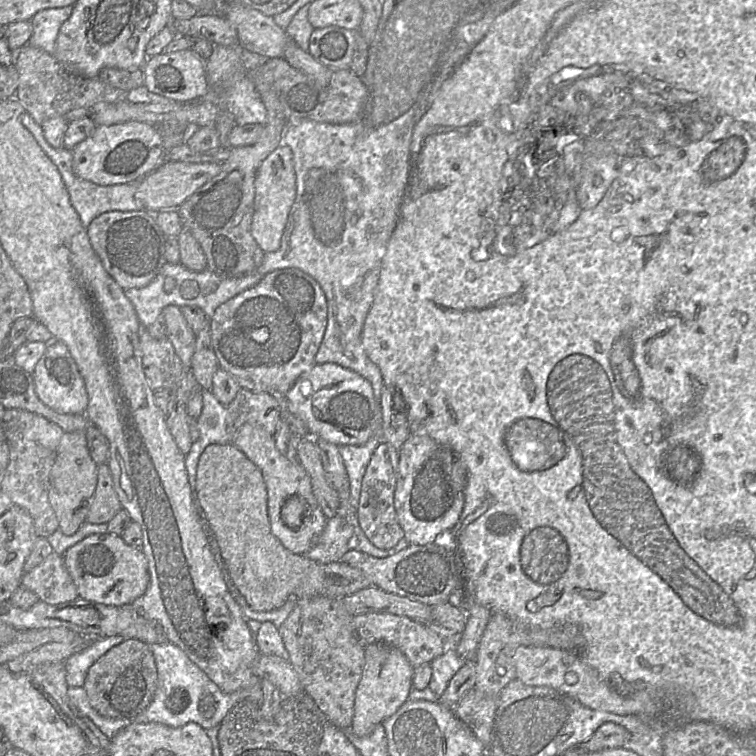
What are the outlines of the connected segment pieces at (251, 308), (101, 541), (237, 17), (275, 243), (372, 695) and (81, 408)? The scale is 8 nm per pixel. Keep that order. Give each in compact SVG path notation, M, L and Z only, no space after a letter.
M287 268L272 271L266 274L262 280L250 289L243 291L225 303L221 304L210 317L210 333L214 352L216 354L219 368L229 373L239 384L241 389L256 393L269 393L284 397L293 387L296 381L315 365L315 356L323 340L328 322L328 308L325 293L319 283L307 273L297 268Z
M108 532L86 537L62 556L79 598L89 602L113 607L130 605L146 592L150 583L148 561L142 549L129 546L121 536Z
M230 2L223 17L236 28L240 48L265 58L283 57L285 47L291 39L271 16L241 2Z
M282 144L261 163L255 178L254 214L251 234L265 253L274 252L280 248L282 235L295 198L296 174L293 152L290 147Z
M376 642L365 648L364 667L354 702L351 730L358 737L371 733L377 724L392 716L408 700L412 691L414 668L397 648Z
M52 340L32 373L35 391L39 399L53 410L71 415L84 414L88 406L85 382L68 347L61 341Z

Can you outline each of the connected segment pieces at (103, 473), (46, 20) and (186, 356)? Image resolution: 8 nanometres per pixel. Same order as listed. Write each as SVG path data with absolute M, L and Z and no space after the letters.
M108 464L98 465L97 485L90 503L86 522L91 524L108 524L122 509L114 489L112 474Z
M73 6L48 8L37 12L30 20L32 36L29 45L54 55L56 39L63 23L71 16Z
M170 305L163 309L166 321L166 339L168 339L184 367L190 369L195 352L196 334L189 327L178 306Z

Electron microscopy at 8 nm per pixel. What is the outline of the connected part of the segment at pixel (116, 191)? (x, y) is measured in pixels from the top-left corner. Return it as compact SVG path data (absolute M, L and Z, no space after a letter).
M25 111L24 113L22 113L20 121L31 132L41 149L57 167L65 184L65 187L69 193L70 202L73 208L78 213L82 226L84 228L88 228L89 224L95 218L107 212L129 212L143 209L141 203L139 203L135 199L135 193L138 189L140 180L131 183L110 186L101 186L93 182L84 180L78 177L73 171L73 155L71 150L65 148L57 149L52 147L45 139L41 126L37 124L34 119L32 119L28 112Z

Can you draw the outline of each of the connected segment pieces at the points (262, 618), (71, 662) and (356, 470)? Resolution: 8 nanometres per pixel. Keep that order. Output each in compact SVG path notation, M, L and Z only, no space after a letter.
M226 565L225 568L223 568L221 571L228 590L230 590L236 597L239 603L240 610L247 620L255 620L260 623L271 622L273 623L273 625L279 628L298 602L298 599L295 596L291 596L280 608L266 612L255 611L247 604L245 598L241 595L237 587L234 585L226 568Z
M123 636L102 637L65 661L66 681L69 687L83 687L90 667L113 647L121 644Z
M380 431L363 445L339 446L349 480L350 505L358 510L362 479L375 448L380 444Z

